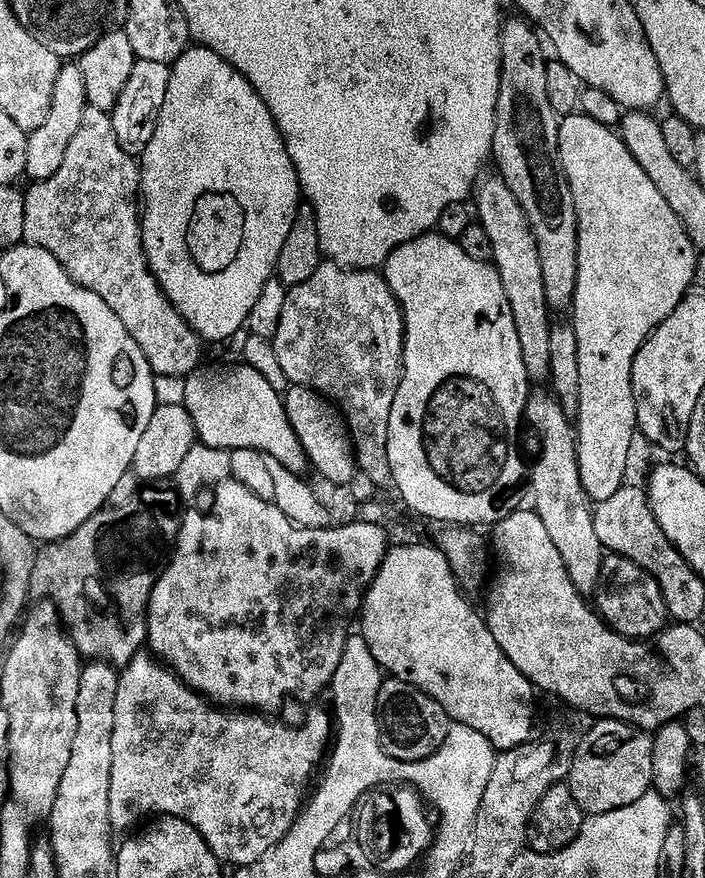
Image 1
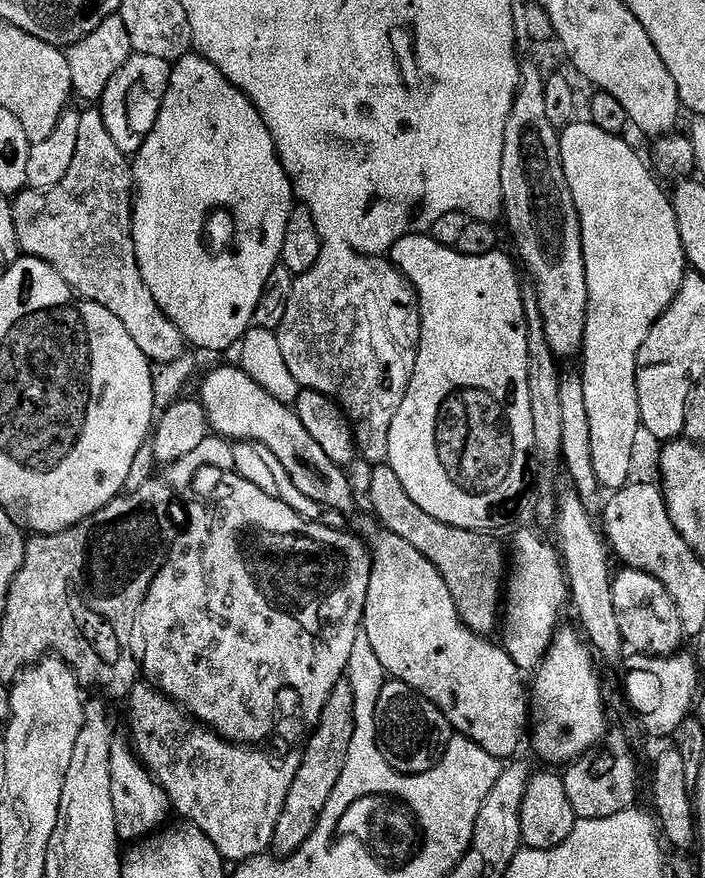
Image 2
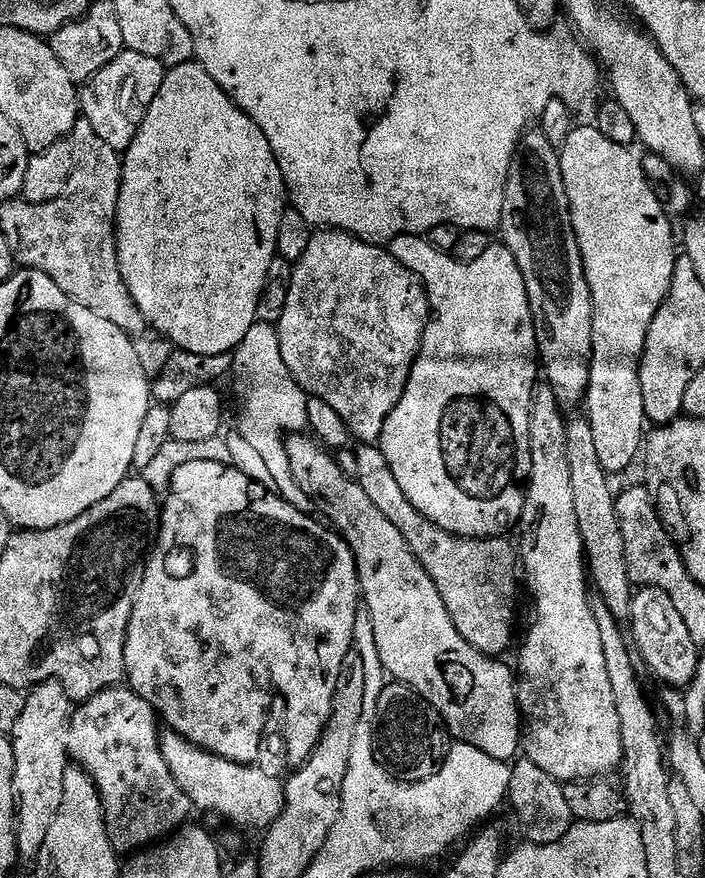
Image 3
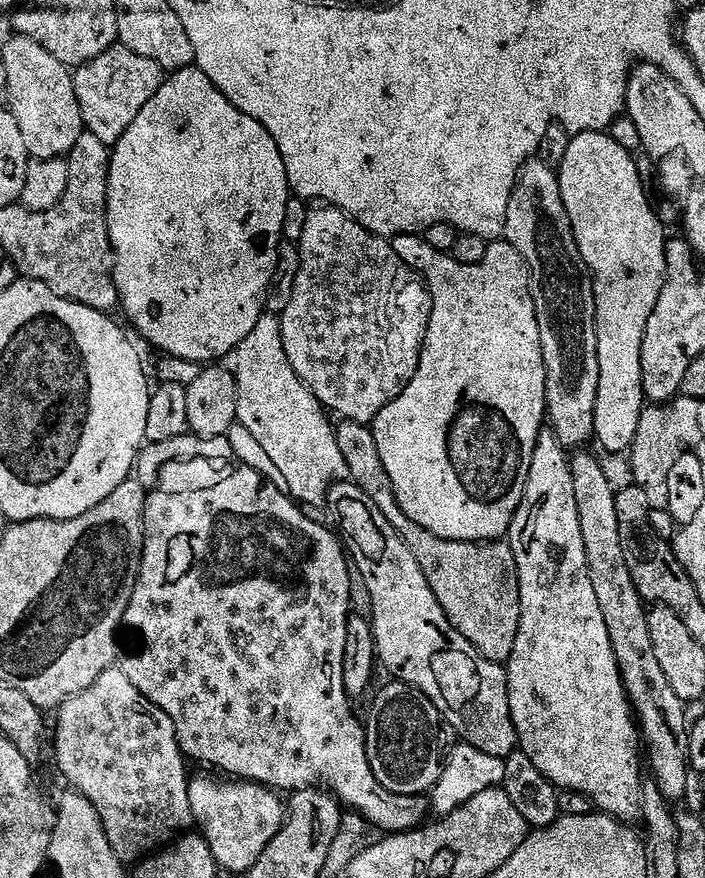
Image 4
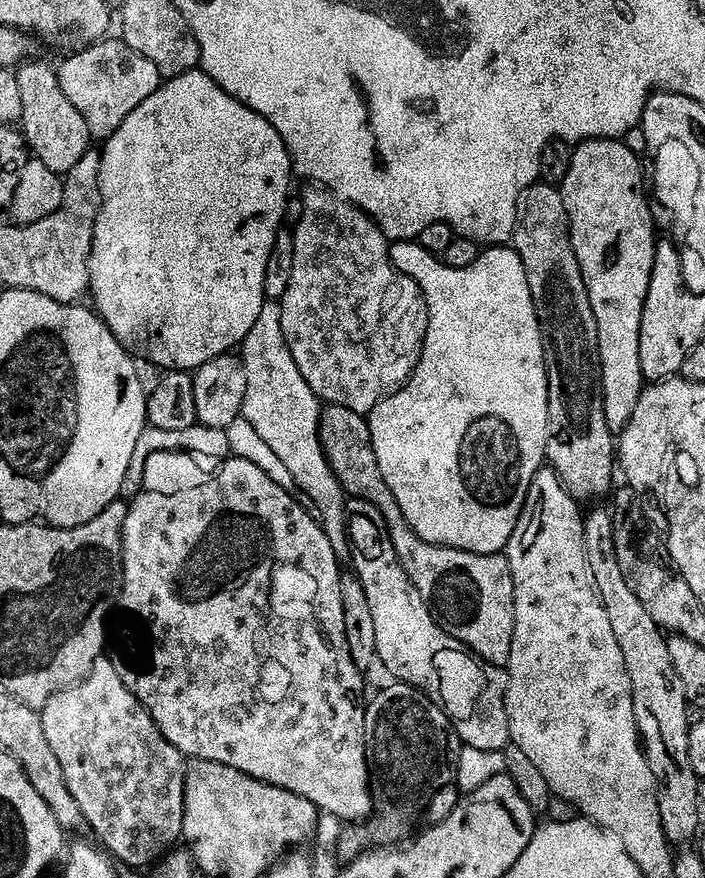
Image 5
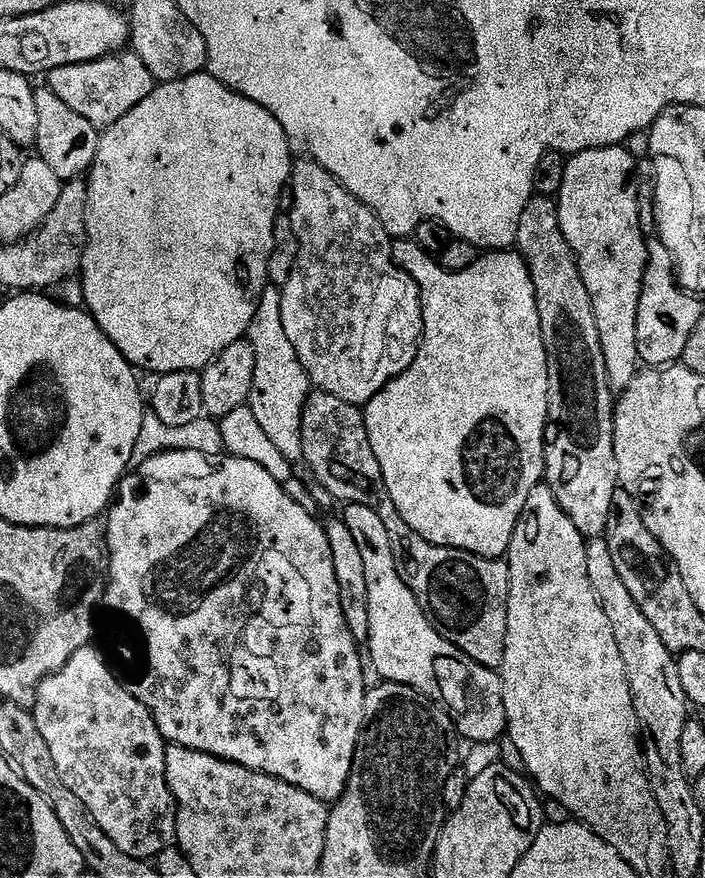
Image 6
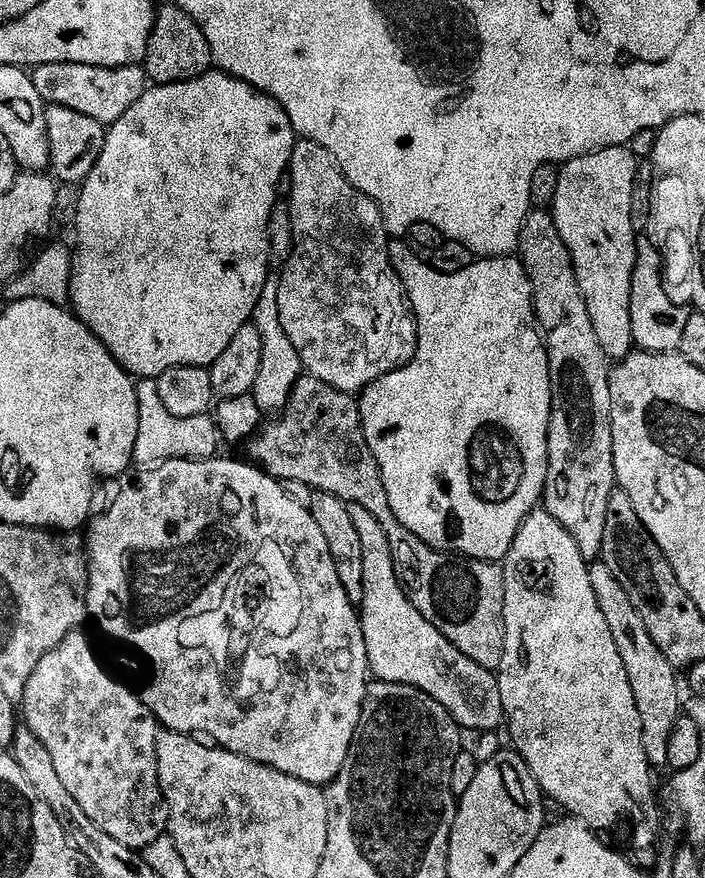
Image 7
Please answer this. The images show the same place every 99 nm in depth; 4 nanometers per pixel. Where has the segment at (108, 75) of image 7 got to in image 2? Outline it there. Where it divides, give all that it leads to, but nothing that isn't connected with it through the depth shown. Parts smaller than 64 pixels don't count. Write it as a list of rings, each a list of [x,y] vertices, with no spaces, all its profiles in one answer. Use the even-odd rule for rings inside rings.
[[[133,54],[110,78],[98,101],[98,111],[102,122],[106,124],[106,130],[110,130],[110,138],[114,138],[114,146],[118,146],[124,156],[135,157],[150,130],[154,130],[154,122],[158,118],[171,73],[169,61]]]

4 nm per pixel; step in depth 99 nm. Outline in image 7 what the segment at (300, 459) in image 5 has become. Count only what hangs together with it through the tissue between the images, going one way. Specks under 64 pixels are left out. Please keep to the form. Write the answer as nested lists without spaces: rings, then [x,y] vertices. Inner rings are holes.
[[[270,274],[266,285],[262,288],[262,295],[255,307],[255,314],[252,323],[259,333],[262,334],[262,363],[259,366],[258,379],[252,391],[252,395],[264,412],[274,410],[281,411],[288,403],[289,394],[292,393],[293,386],[303,375],[303,364],[298,358],[298,352],[294,344],[286,335],[286,330],[282,328],[281,315],[278,311],[278,286],[280,276]]]

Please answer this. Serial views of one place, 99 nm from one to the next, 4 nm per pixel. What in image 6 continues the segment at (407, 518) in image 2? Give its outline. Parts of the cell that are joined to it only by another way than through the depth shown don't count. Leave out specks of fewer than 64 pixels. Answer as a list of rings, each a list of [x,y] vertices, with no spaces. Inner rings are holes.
[[[313,391],[305,402],[301,422],[301,450],[303,463],[308,463],[309,470],[316,475],[315,483],[327,490],[333,501],[370,506],[370,510],[374,510],[374,514],[382,518],[386,534],[390,534],[390,546],[394,550],[398,574],[402,574],[402,582],[406,582],[414,598],[418,598],[418,606],[422,606],[434,630],[438,630],[438,634],[442,634],[451,644],[458,646],[458,650],[474,658],[474,662],[500,670],[503,666],[503,654],[506,652],[507,598],[511,580],[507,563],[503,559],[487,560],[484,556],[475,556],[473,552],[431,544],[426,542],[426,538],[414,534],[410,526],[406,526],[402,514],[398,514],[398,506],[394,506],[386,490],[382,466],[378,466],[378,458],[374,458],[374,450],[370,446],[364,413],[357,405],[342,402],[342,398],[334,398],[334,394],[329,392]]]

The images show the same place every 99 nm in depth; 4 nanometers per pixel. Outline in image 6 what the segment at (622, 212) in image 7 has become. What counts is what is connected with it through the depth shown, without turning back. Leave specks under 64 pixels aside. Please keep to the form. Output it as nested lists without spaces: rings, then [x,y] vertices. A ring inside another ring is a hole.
[[[627,147],[588,148],[584,152],[575,153],[568,160],[566,178],[562,178],[562,190],[556,206],[560,229],[576,258],[576,265],[580,267],[582,282],[594,306],[602,358],[606,358],[606,374],[616,394],[627,390],[641,363],[638,354],[638,302],[644,285],[644,274],[648,270],[648,240],[646,233],[640,229],[637,183],[638,161],[629,154]]]

